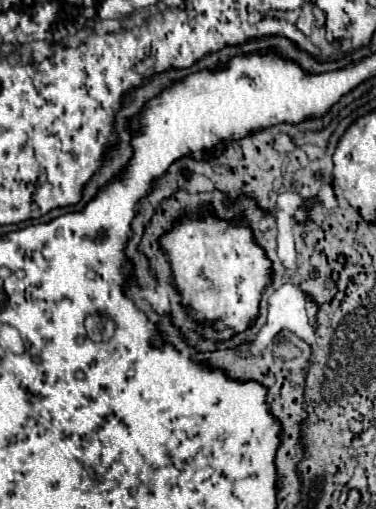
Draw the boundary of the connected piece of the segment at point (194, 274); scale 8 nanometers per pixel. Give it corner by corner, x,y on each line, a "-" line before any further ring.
206,217
200,221
190,221
182,219
172,227
170,233
166,233
160,239
162,249
166,251
172,273
174,273
174,283
178,291
184,297
184,303
194,311
194,319
208,319
208,321
222,321
226,329
222,333
216,333
212,327
204,329
204,335
208,339
220,341
228,339
236,331
244,331
248,323
256,317
258,313
258,301
264,285
270,283
270,261
264,257
264,251
258,249
258,245
252,241
252,231
242,225
230,225
226,221
218,221
214,217

